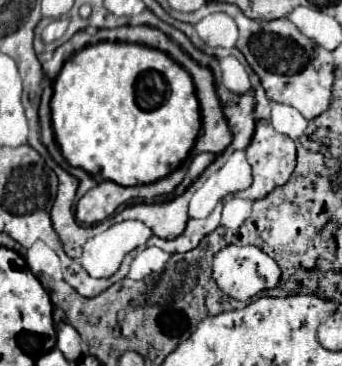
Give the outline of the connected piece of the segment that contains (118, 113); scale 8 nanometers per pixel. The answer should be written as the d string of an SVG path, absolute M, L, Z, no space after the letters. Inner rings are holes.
M99 42L93 46L87 46L79 52L75 52L63 66L63 70L59 72L55 84L53 84L53 98L51 98L51 122L53 122L53 132L55 132L55 140L59 144L61 154L65 156L65 160L75 166L75 168L83 168L89 174L97 174L101 172L103 180L111 180L115 184L121 186L137 186L137 184L149 184L155 182L159 178L165 178L167 174L171 174L189 154L189 150L195 144L195 138L199 136L199 128L201 128L201 116L199 116L199 102L195 98L195 88L193 88L193 80L189 76L187 70L183 70L175 60L171 60L165 52L155 50L155 48L147 48L143 44L127 44L127 42Z

